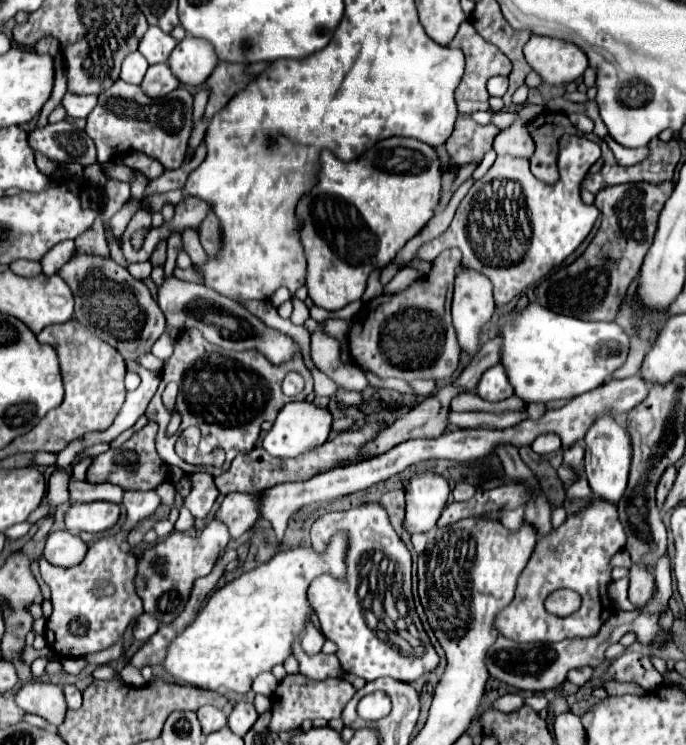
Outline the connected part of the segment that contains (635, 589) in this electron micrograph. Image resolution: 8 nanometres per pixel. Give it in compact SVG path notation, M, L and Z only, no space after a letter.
M631 566L631 584L629 584L629 600L641 608L649 602L653 594L653 574L643 566Z

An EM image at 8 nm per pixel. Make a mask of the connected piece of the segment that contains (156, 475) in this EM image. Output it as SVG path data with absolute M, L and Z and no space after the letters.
M149 420L145 428L141 428L121 450L109 448L105 454L99 454L87 470L87 482L101 484L111 482L125 490L155 490L159 484L169 480L171 472L169 466L159 458L155 450L155 436L157 436L157 422Z

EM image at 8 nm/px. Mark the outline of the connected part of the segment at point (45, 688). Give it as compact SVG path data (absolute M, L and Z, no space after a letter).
M29 682L13 694L13 700L27 714L37 714L53 726L59 726L67 712L61 686L49 682Z

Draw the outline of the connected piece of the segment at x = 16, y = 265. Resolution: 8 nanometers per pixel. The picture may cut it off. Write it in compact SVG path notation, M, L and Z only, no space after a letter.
M15 260L9 264L9 270L13 270L19 276L35 276L41 274L41 264L33 260Z

